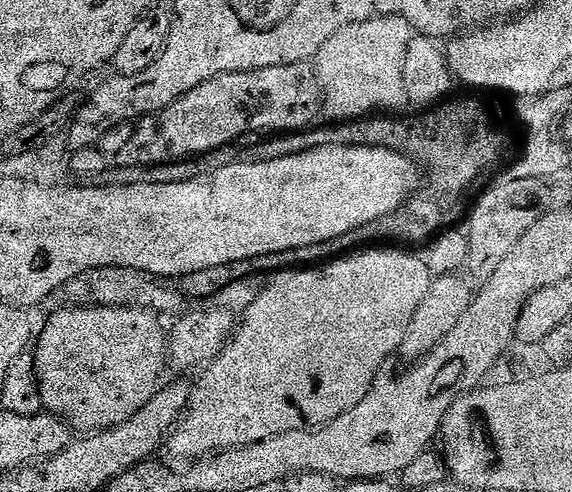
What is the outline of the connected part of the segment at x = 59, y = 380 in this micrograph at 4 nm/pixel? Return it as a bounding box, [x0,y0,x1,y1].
[34,305,166,432]

